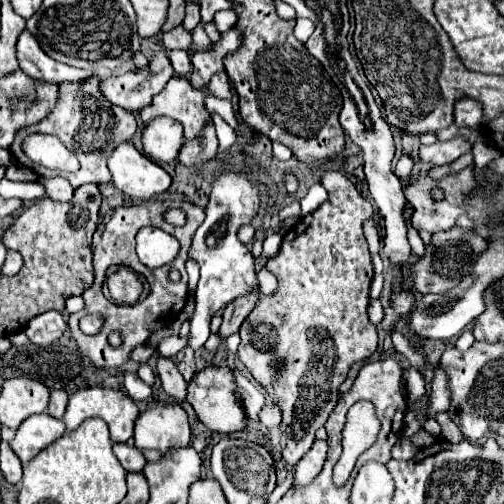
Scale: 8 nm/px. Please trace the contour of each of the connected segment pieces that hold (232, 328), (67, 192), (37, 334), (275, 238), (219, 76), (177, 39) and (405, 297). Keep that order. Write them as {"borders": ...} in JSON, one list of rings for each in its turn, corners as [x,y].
{"borders":[[[[253,292],[251,296],[245,296],[243,300],[235,300],[231,302],[225,312],[223,312],[223,324],[219,328],[219,336],[221,338],[227,338],[231,334],[237,334],[239,332],[239,326],[243,324],[245,316],[253,310],[253,306],[257,304],[257,298],[259,298],[259,292]]],[[[55,176],[55,178],[37,178],[37,182],[45,188],[45,196],[53,202],[69,202],[71,196],[73,196],[73,188],[71,184],[61,178],[61,176]]],[[[49,310],[31,318],[23,328],[23,332],[27,334],[29,342],[37,346],[49,346],[61,338],[65,328],[67,328],[67,322],[63,320],[63,314],[57,310]]],[[[269,234],[265,238],[265,248],[263,248],[263,254],[269,258],[273,256],[275,252],[279,252],[279,244],[281,244],[281,236],[279,234]]],[[[217,72],[211,82],[209,82],[209,90],[219,96],[219,98],[231,98],[231,84],[229,84],[229,78],[225,72]]],[[[177,26],[169,32],[163,32],[163,46],[167,50],[187,50],[191,46],[191,34]]],[[[399,290],[399,292],[391,294],[391,306],[399,316],[407,316],[407,312],[413,304],[415,304],[415,300],[413,300],[413,294],[409,294],[409,292]]]]}

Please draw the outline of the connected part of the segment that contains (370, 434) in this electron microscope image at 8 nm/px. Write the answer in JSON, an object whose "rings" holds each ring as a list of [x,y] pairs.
{"rings":[[[359,401],[353,404],[347,412],[347,422],[343,428],[343,454],[333,470],[333,484],[345,486],[355,460],[363,454],[379,432],[379,420],[373,404],[369,401]]]}

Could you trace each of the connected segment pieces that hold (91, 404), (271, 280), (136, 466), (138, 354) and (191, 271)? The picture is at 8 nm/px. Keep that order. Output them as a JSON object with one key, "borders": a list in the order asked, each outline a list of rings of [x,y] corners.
{"borders":[[[[93,386],[71,394],[63,422],[67,430],[75,430],[83,420],[97,416],[109,424],[113,442],[127,442],[133,436],[137,414],[139,408],[123,390]]],[[[261,268],[261,270],[257,272],[257,278],[259,278],[259,284],[261,284],[261,292],[263,292],[263,294],[273,294],[273,292],[275,292],[277,280],[275,280],[275,276],[273,276],[267,268]]],[[[113,444],[113,452],[119,458],[121,466],[127,472],[141,472],[145,466],[145,458],[137,448],[131,448],[127,444]]],[[[137,346],[137,348],[133,348],[133,352],[131,352],[131,360],[135,360],[135,362],[147,362],[153,354],[157,354],[157,350],[153,350],[153,348],[149,348],[149,346]]],[[[193,258],[187,260],[187,274],[189,274],[189,290],[194,292],[199,280],[199,266],[195,264]]]]}

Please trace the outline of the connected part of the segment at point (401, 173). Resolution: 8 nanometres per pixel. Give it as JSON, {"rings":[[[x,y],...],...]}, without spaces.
{"rings":[[[401,156],[397,166],[395,166],[395,176],[403,182],[411,180],[411,172],[413,172],[413,160],[409,156]]]}

